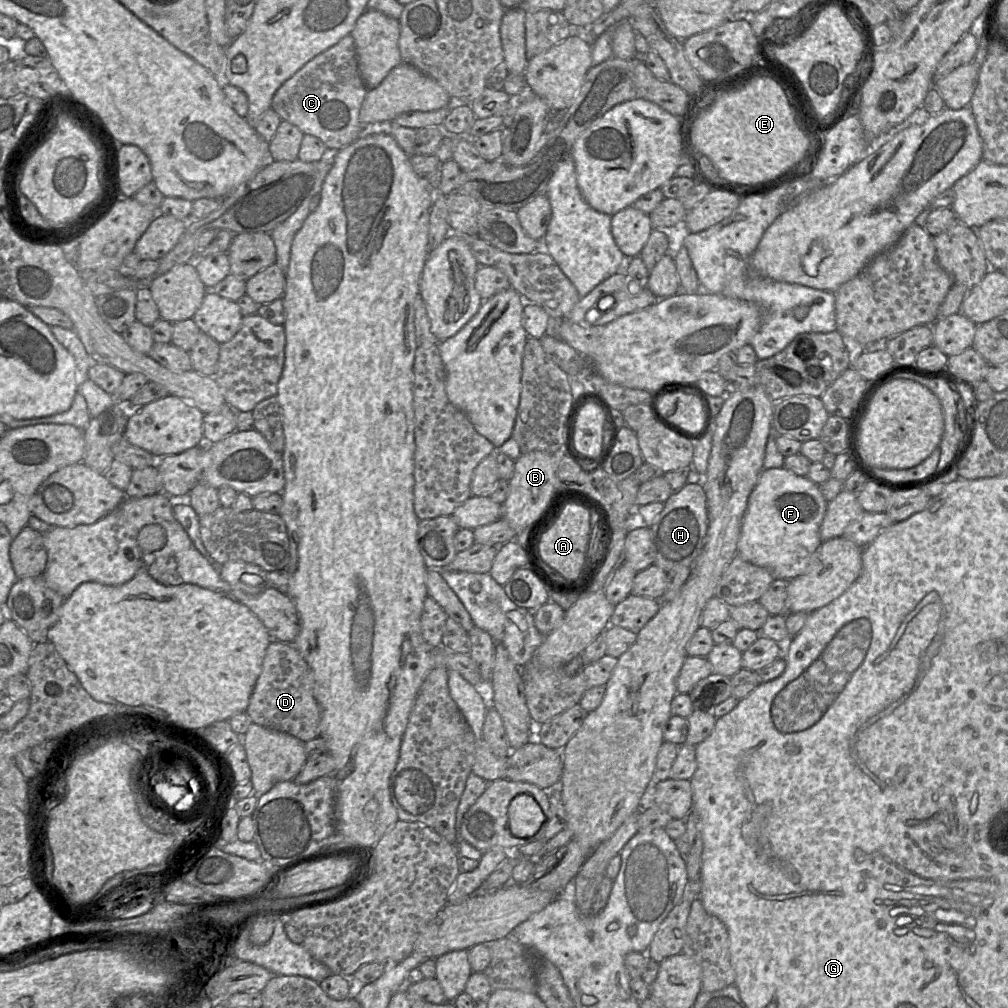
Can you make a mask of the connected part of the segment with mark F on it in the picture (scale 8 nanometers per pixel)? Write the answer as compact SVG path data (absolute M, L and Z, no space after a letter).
M784 467L763 469L748 497L737 542L737 554L751 564L767 569L774 579L790 580L804 574L812 555L822 543L820 527L827 504L818 484L808 477L798 476Z

